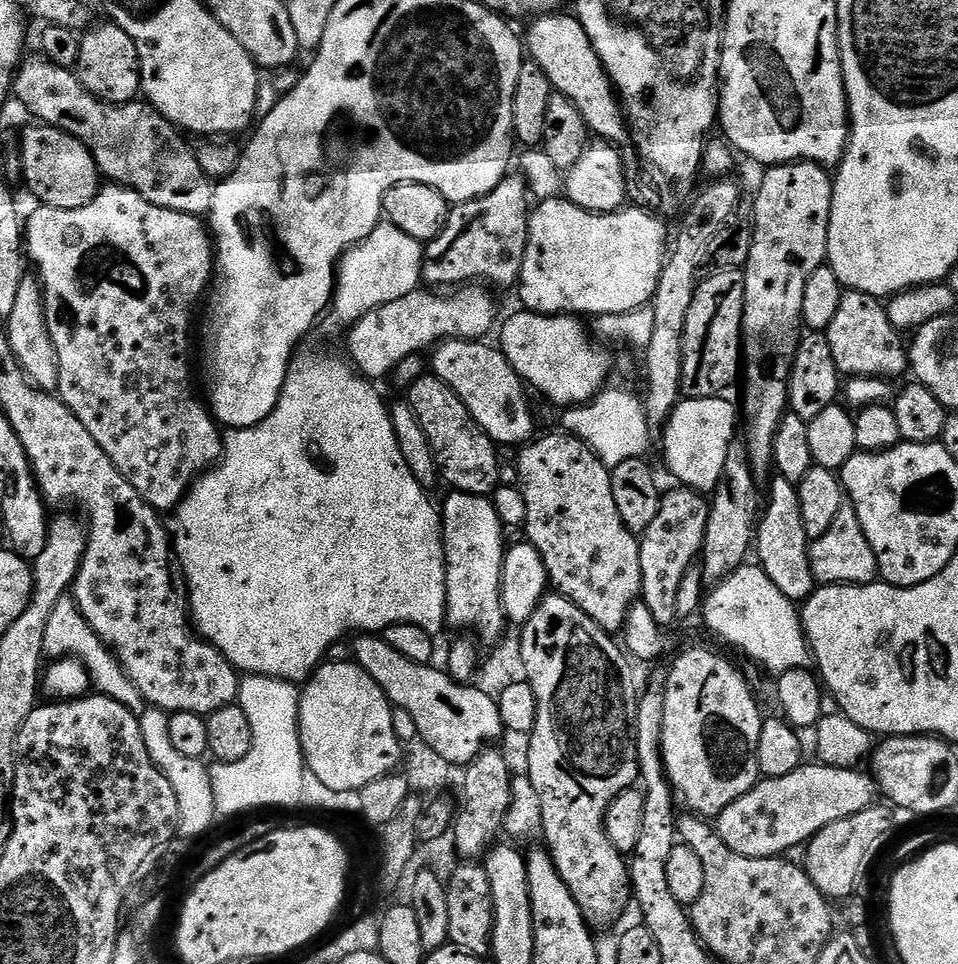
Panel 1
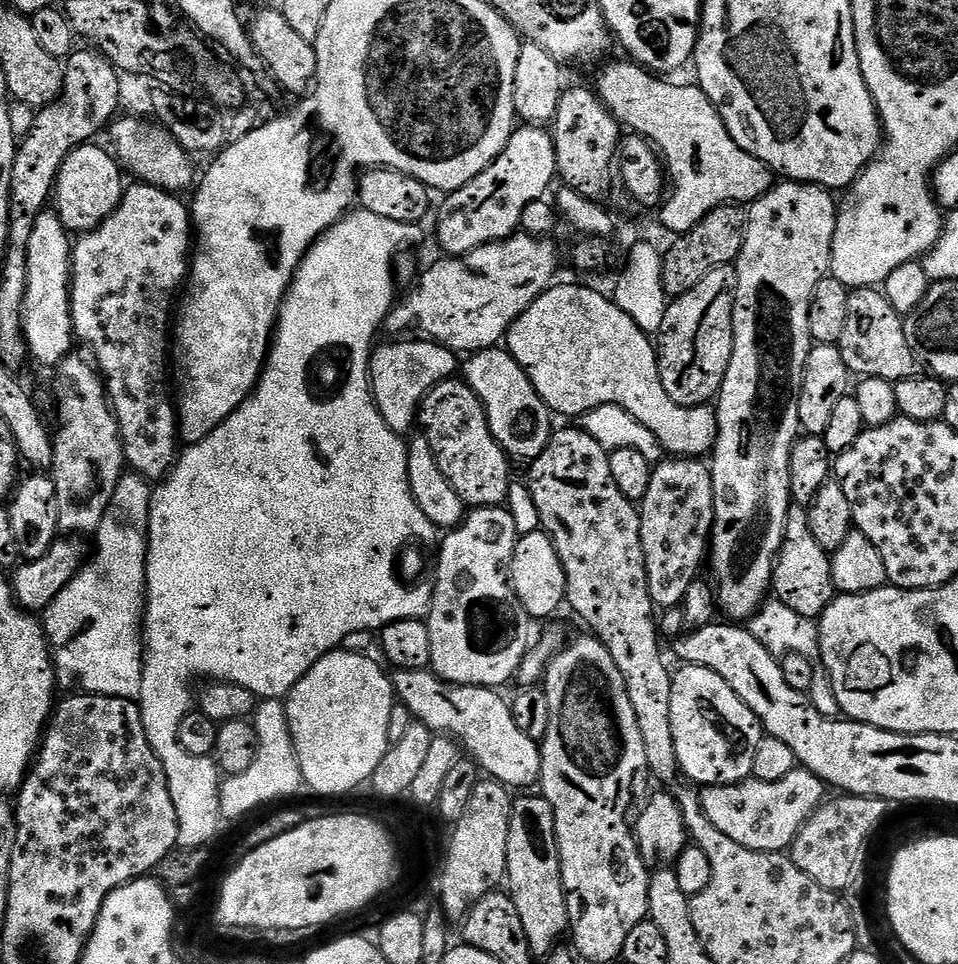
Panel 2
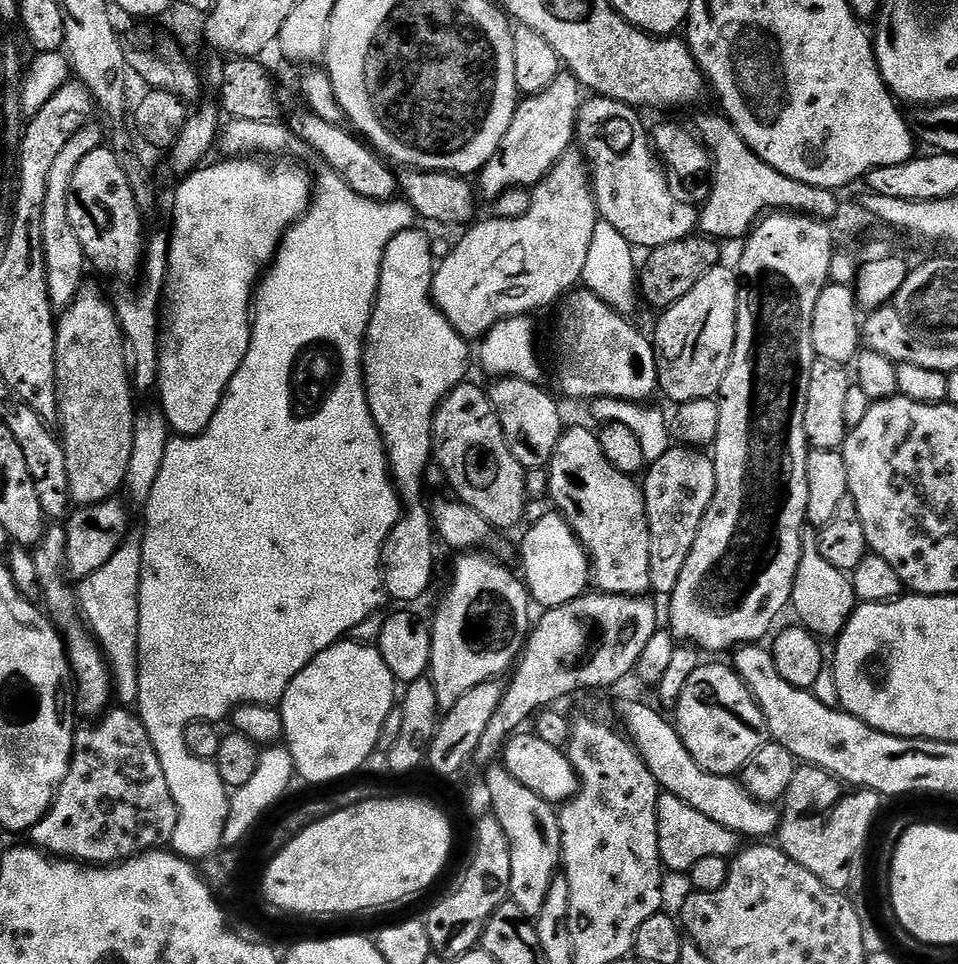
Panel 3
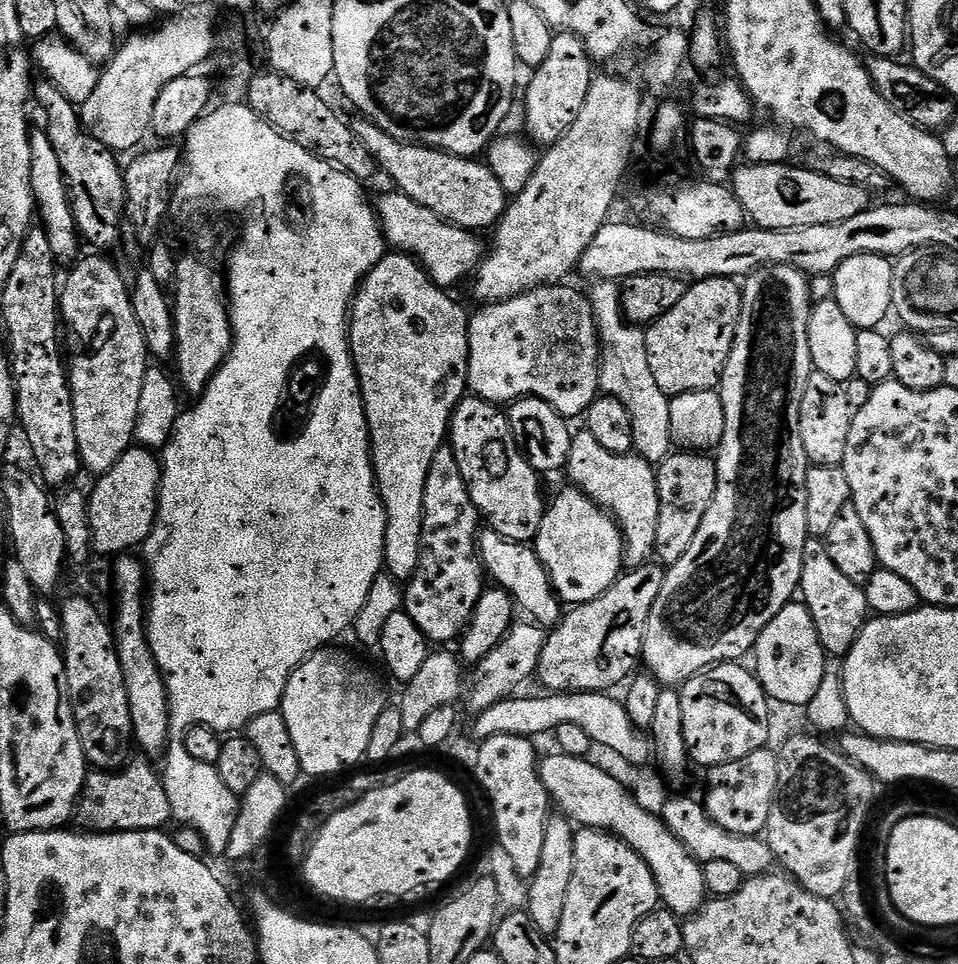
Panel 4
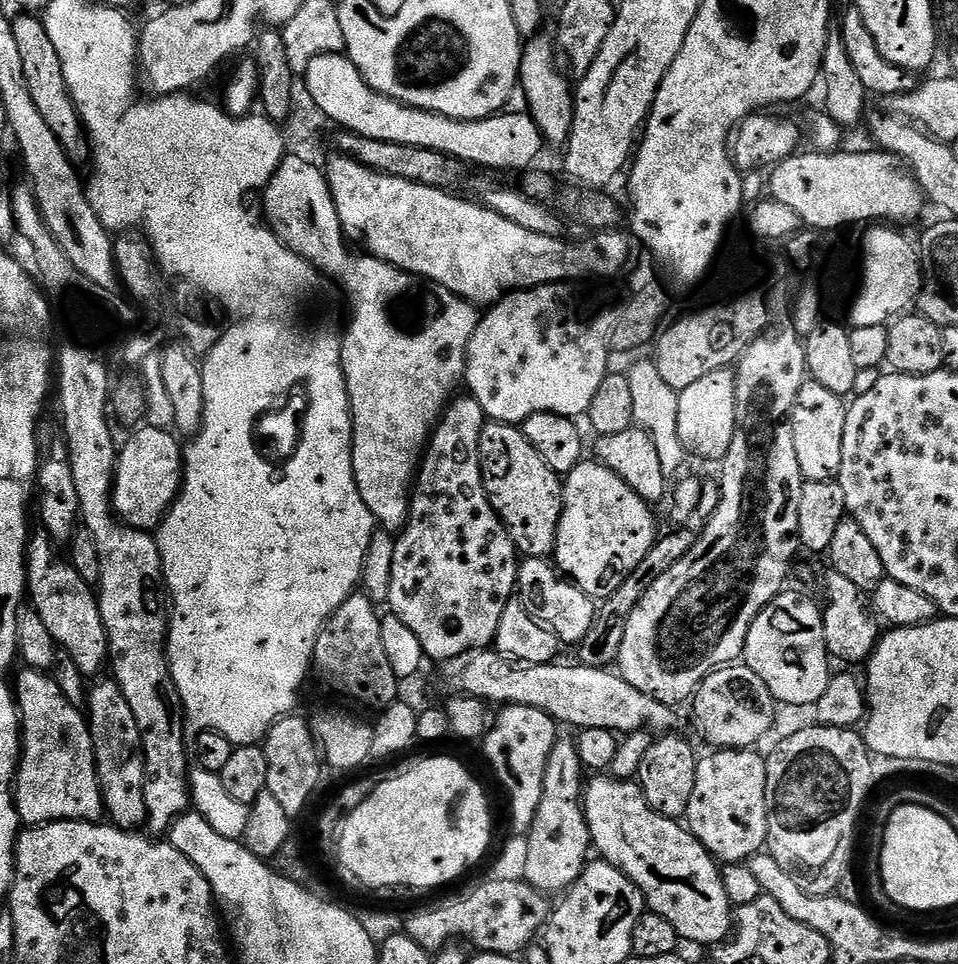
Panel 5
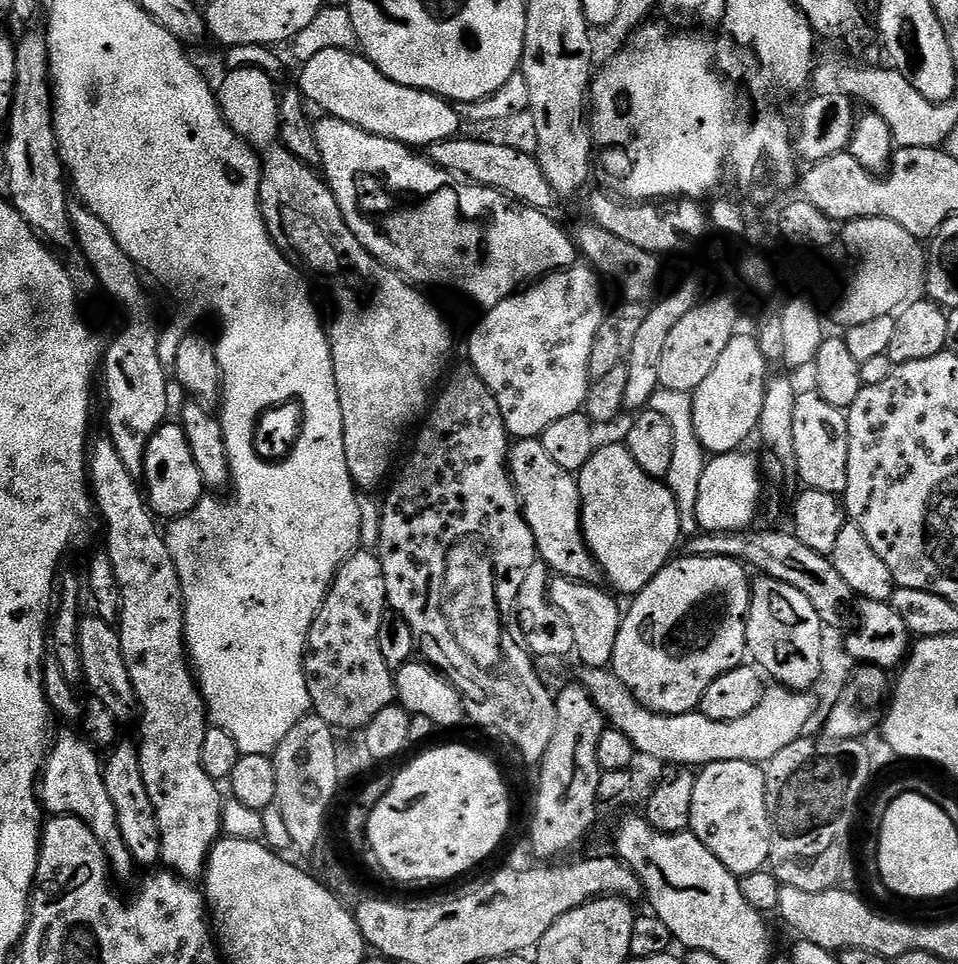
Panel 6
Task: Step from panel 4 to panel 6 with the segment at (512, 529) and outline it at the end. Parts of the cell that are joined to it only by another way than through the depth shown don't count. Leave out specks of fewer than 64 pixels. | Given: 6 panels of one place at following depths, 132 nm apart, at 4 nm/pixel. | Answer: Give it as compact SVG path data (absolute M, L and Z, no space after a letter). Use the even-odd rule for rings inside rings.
M539 439L516 440L508 453L508 471L516 493L520 496L520 509L530 526L536 543L536 555L557 577L576 580L579 584L599 585L602 580L600 563L592 556L584 540L584 527L580 517L580 486L573 473L562 470Z

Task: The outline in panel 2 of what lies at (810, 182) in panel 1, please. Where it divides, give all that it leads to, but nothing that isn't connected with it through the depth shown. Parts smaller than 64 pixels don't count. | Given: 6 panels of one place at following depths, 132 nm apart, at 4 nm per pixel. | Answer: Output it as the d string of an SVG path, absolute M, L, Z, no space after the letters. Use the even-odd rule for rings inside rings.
M780 182L777 183L767 194L762 198L752 201L748 208L748 229L746 230L746 242L742 242L742 250L740 251L740 257L736 259L736 291L734 293L734 314L732 315L732 357L730 358L730 366L726 370L726 378L722 382L720 387L720 395L715 401L714 409L716 411L717 418L717 436L715 447L710 452L710 469L712 471L713 478L713 526L710 537L710 562L712 558L712 576L714 581L714 595L719 611L724 612L729 621L732 622L748 622L752 617L756 615L759 610L764 607L766 601L770 596L770 589L772 587L772 575L776 569L776 560L780 556L780 551L784 545L784 535L786 534L786 522L788 521L788 511L792 508L792 487L790 486L790 458L792 457L792 451L796 445L798 437L801 435L802 429L800 426L800 419L798 418L798 398L800 397L800 391L802 390L802 374L806 370L806 358L810 354L812 345L814 343L812 338L812 331L810 330L810 302L814 298L814 290L818 286L818 282L822 282L825 276L829 275L832 267L832 243L834 242L834 230L836 229L836 213L838 211L838 200L835 200L833 193L826 188L819 188L817 184L798 184L795 182Z

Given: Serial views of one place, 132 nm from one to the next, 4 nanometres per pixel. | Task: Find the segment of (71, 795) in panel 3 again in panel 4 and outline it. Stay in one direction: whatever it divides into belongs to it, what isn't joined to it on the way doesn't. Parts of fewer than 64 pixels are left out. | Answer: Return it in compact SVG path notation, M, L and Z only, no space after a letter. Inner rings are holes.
M144 758L133 759L123 768L115 770L92 770L84 780L84 789L80 792L80 801L76 804L74 820L86 832L151 832L165 827L164 823L172 816L174 800L166 787L159 771L151 768L149 761Z

